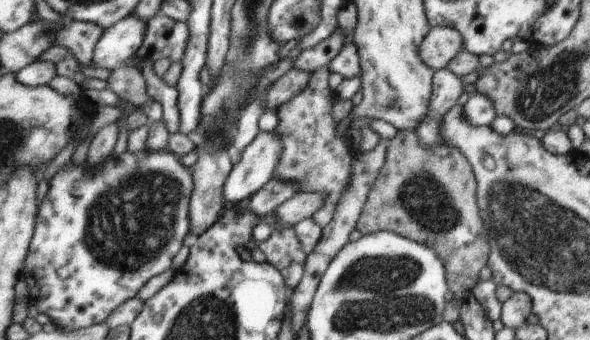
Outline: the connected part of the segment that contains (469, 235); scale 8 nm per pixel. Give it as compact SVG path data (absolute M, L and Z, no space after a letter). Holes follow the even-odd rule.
M412 129L398 131L386 148L383 168L367 195L355 229L363 235L392 232L424 242L432 250L440 250L440 258L444 263L448 262L449 288L453 296L466 302L466 299L473 298L472 288L476 286L478 274L488 265L491 255L488 228L480 216L476 178L471 163L452 145L424 147ZM454 250L464 250L464 254L456 254ZM462 284L470 286L468 294L464 288L460 288Z

